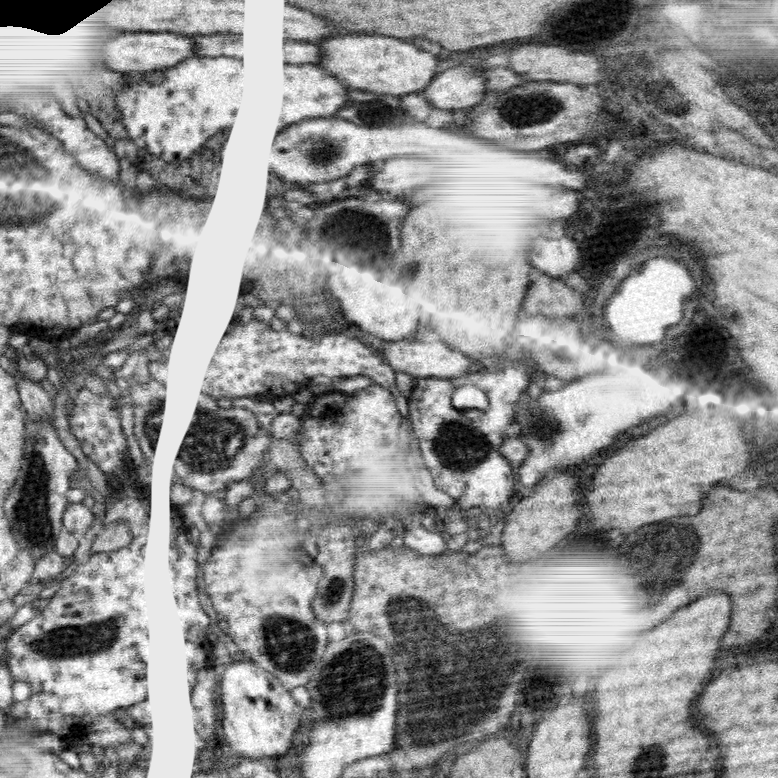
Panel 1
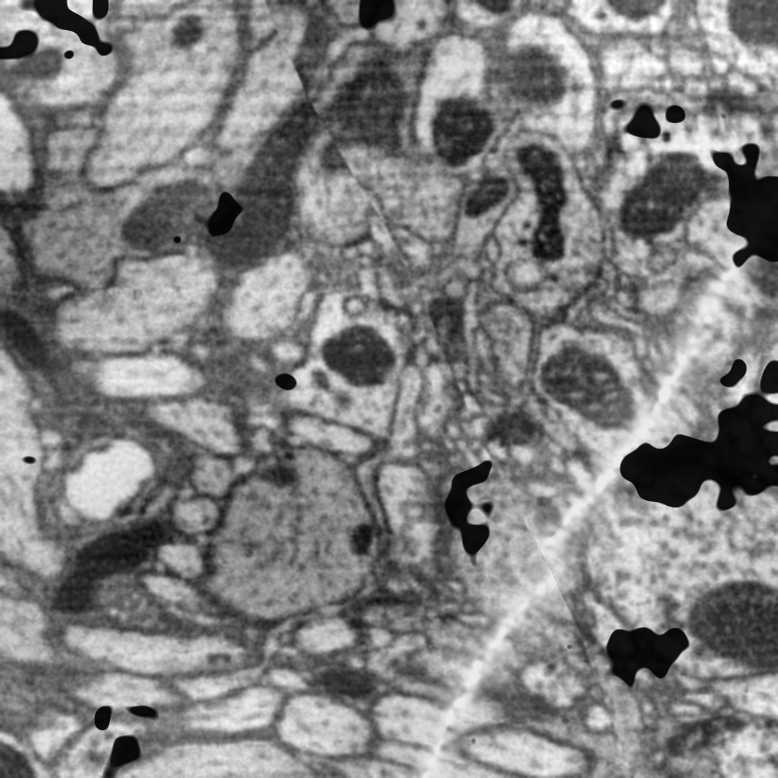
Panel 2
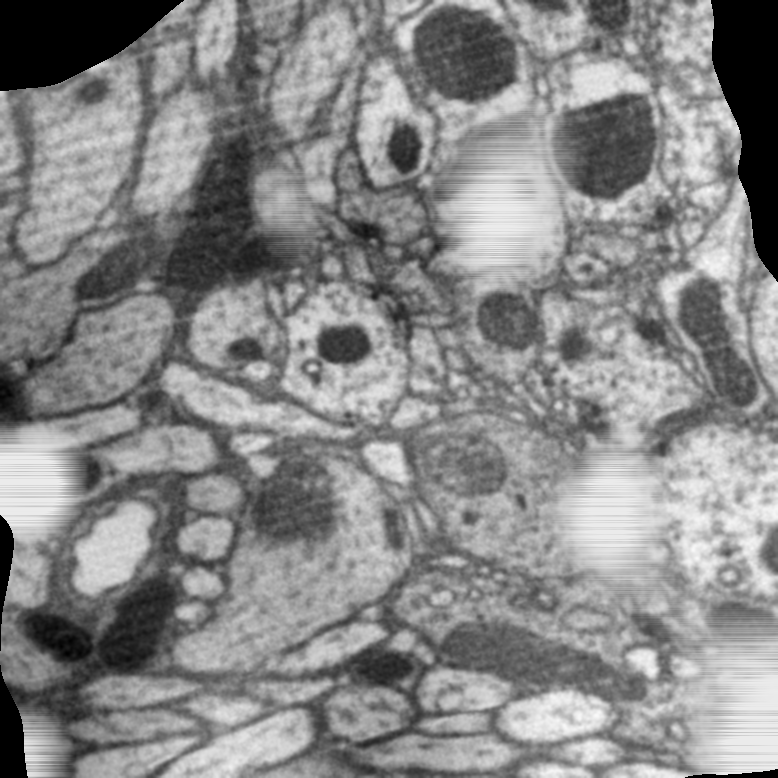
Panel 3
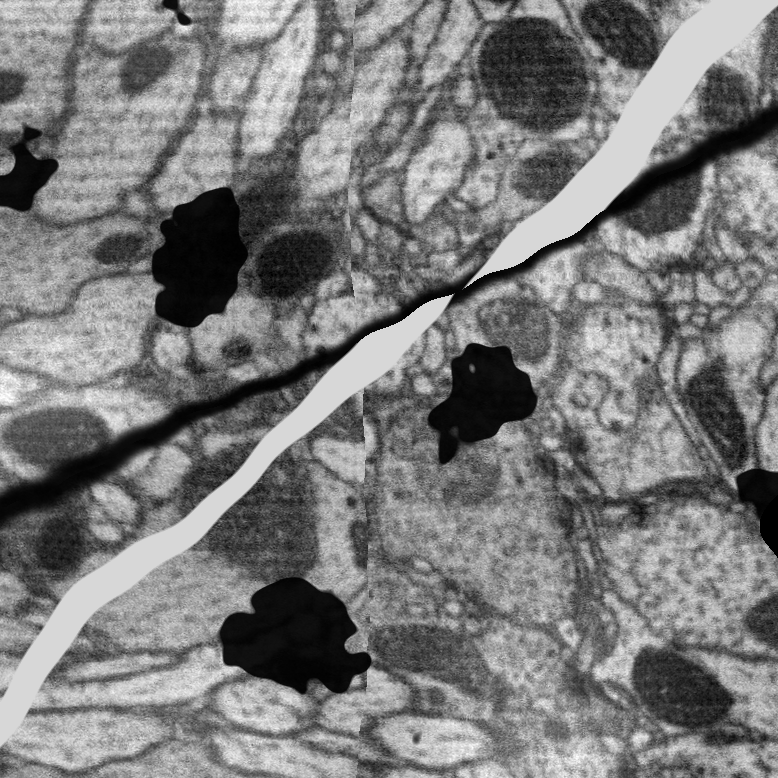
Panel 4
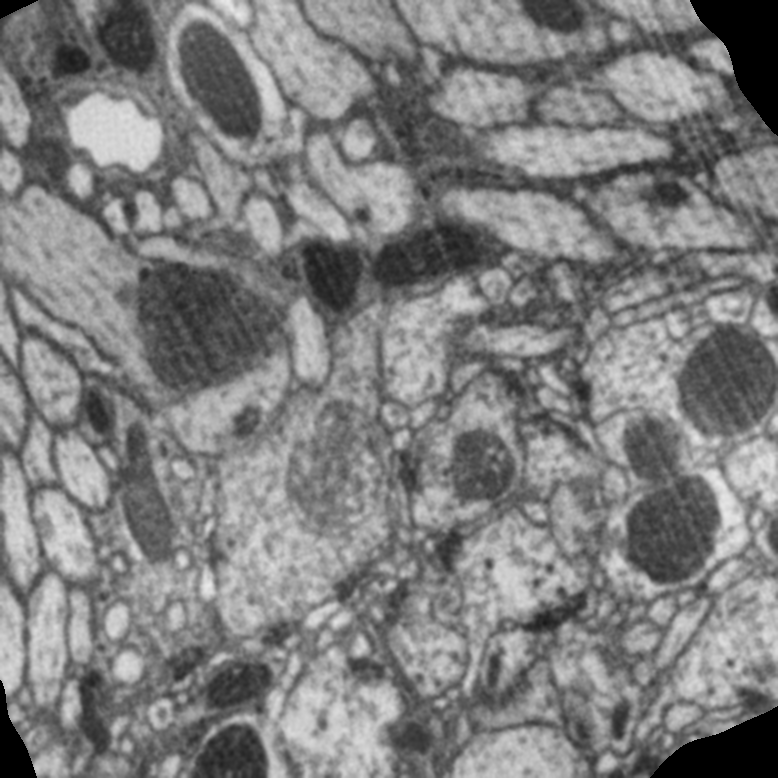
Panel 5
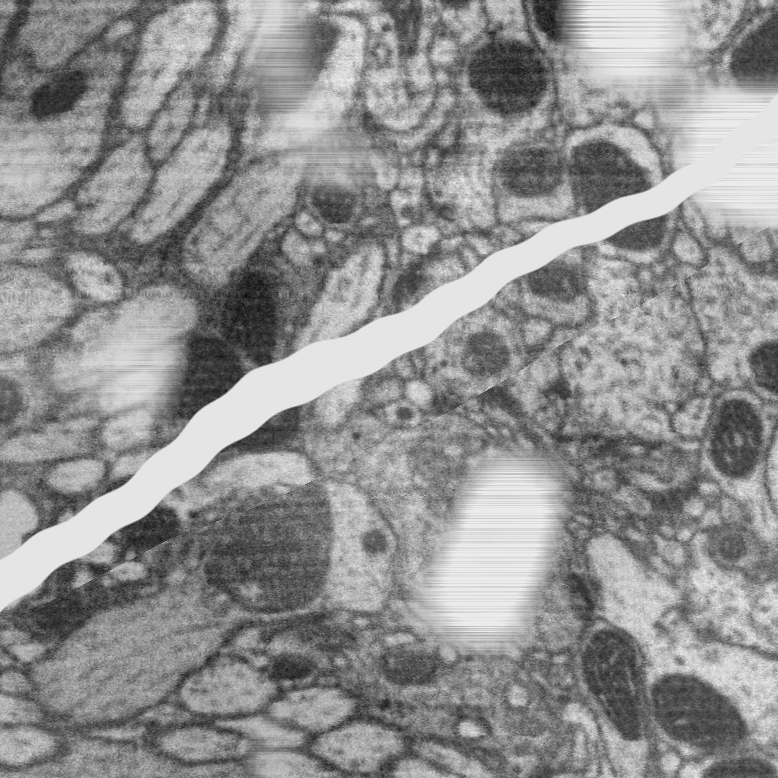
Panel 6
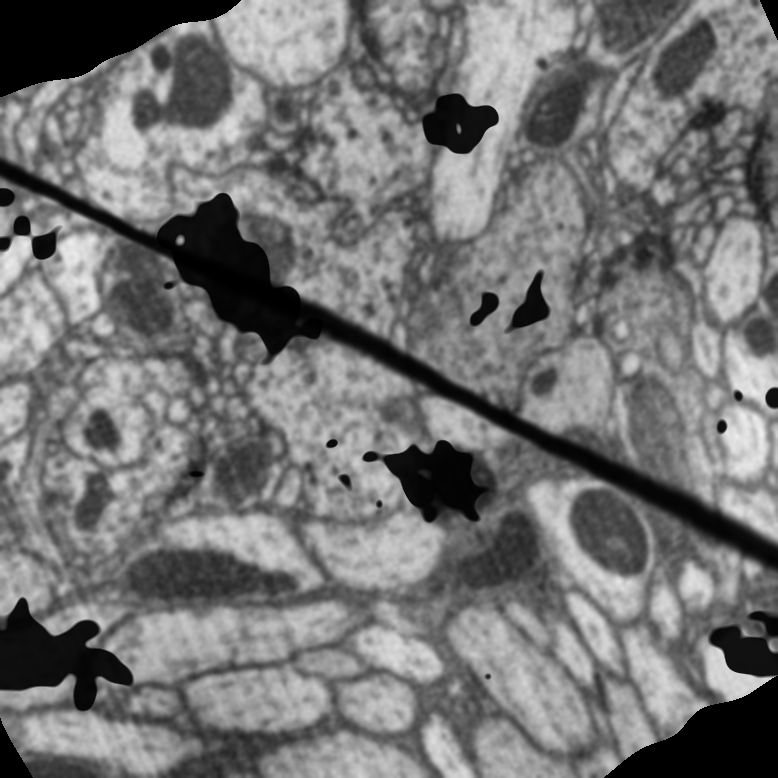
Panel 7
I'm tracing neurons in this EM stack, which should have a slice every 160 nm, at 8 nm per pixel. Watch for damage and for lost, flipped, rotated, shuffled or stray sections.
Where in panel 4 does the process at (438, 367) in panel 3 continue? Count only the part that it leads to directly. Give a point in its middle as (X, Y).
(434, 359)

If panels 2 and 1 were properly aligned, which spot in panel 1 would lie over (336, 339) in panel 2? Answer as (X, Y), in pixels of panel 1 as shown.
(489, 458)

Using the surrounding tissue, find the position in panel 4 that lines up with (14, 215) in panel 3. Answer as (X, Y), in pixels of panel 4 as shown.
(66, 152)

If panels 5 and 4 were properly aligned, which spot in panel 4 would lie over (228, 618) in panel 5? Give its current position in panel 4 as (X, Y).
(533, 623)

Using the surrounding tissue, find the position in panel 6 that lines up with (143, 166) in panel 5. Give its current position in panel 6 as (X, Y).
(54, 505)

